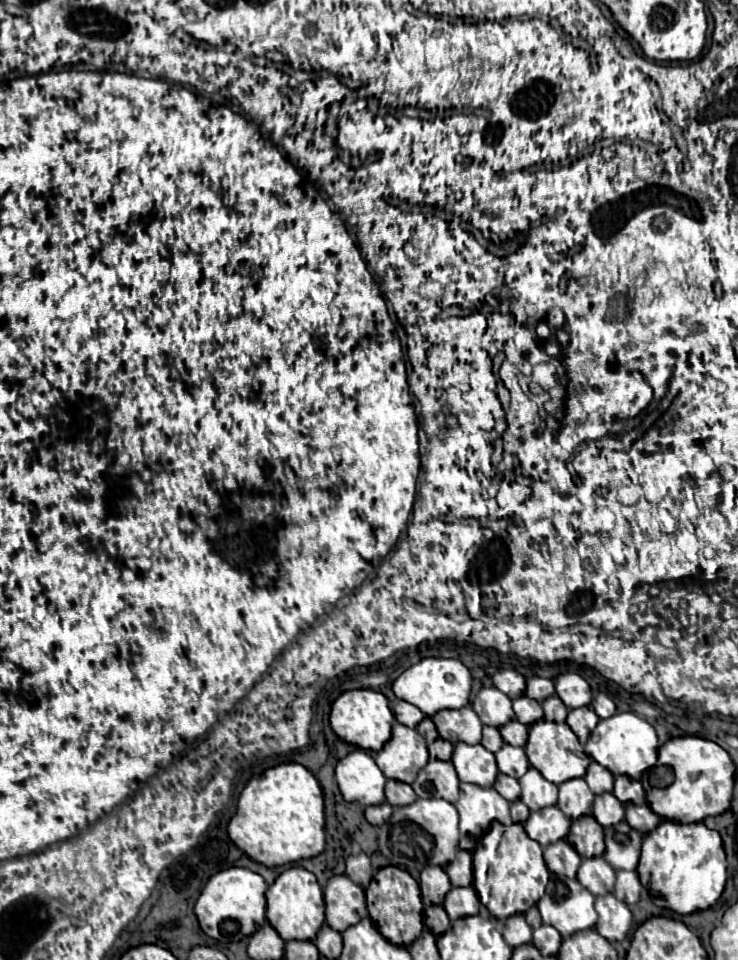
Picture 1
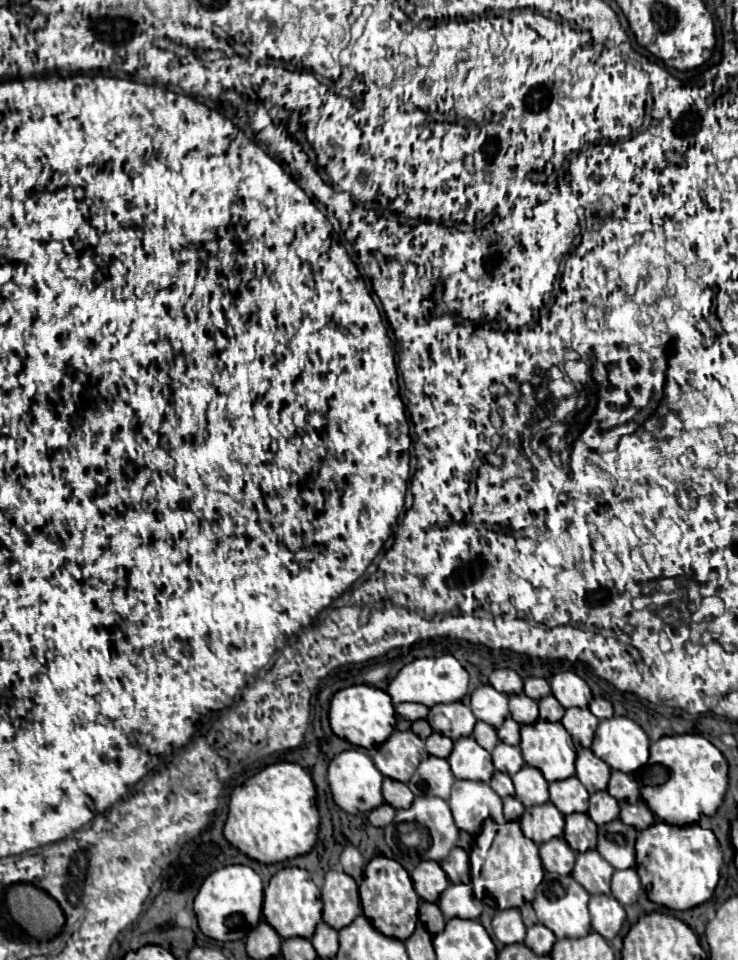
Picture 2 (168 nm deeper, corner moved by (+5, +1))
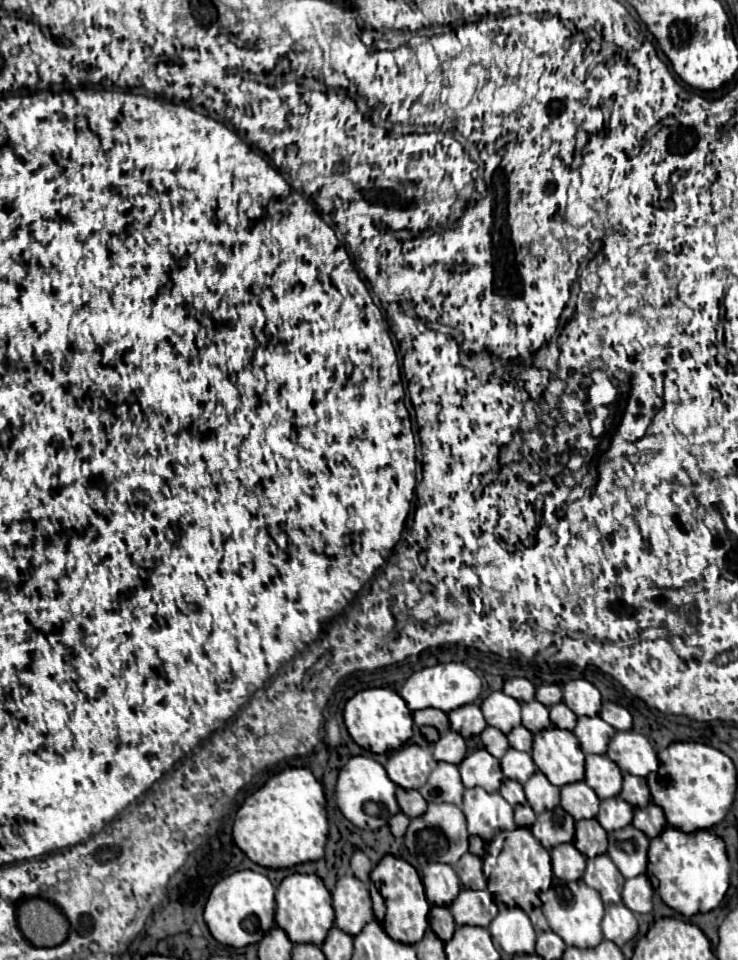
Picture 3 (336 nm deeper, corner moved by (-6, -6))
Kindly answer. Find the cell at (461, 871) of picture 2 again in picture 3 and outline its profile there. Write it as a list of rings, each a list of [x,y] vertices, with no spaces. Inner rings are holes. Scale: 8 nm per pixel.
[[[467,852],[453,868],[459,874],[459,880],[465,888],[471,888],[471,890],[485,890],[487,888],[487,878],[483,876],[479,856],[473,856]]]

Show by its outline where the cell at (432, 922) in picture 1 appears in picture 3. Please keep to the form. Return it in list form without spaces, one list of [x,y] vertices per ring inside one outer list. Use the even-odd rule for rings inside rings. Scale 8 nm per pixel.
[[[433,906],[431,912],[429,912],[429,924],[433,928],[433,932],[443,940],[451,940],[453,938],[453,932],[455,932],[455,920],[449,912],[449,908],[445,906]]]

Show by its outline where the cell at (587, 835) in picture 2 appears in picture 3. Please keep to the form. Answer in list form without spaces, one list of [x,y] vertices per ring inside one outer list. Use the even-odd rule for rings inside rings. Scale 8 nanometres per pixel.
[[[595,818],[579,820],[575,824],[573,844],[583,856],[595,858],[595,856],[607,852],[607,834],[605,834],[605,830],[599,826],[599,822]]]

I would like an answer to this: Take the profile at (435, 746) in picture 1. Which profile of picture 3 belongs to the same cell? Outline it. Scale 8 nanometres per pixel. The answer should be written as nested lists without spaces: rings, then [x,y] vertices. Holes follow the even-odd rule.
[[[447,732],[435,742],[435,752],[433,752],[435,760],[449,762],[449,764],[459,764],[465,758],[465,754],[467,754],[467,744],[455,732]]]

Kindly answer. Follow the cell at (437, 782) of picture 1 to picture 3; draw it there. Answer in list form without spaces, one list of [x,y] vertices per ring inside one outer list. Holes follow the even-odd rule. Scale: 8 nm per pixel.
[[[439,762],[439,766],[431,772],[427,784],[419,790],[419,794],[427,802],[451,802],[461,806],[465,786],[459,778],[459,770],[455,764]]]

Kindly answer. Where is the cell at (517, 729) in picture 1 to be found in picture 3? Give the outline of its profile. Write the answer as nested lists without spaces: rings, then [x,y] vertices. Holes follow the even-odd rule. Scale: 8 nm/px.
[[[517,726],[515,730],[511,730],[511,732],[507,734],[507,738],[509,738],[511,748],[515,748],[515,750],[523,750],[523,752],[531,752],[533,734],[531,734],[527,728]]]

